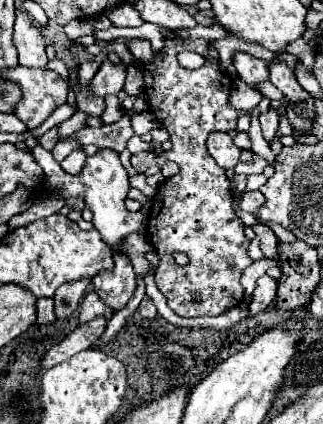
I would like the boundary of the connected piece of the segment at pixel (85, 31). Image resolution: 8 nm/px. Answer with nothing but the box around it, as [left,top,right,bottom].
[64,20,94,40]

